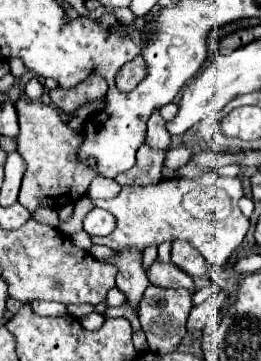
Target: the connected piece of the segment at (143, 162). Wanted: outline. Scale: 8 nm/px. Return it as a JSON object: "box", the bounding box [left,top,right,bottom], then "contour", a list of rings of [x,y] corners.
{"box":[116,144,166,186],"contour":[[[146,144],[140,146],[138,150],[138,160],[134,164],[134,168],[122,172],[116,182],[120,186],[126,184],[134,184],[134,186],[148,186],[148,184],[158,184],[162,180],[162,162],[164,162],[164,154],[166,152],[152,152],[148,150]]]}

